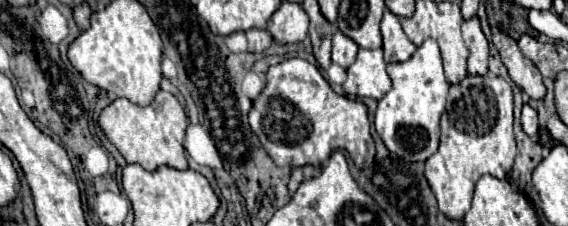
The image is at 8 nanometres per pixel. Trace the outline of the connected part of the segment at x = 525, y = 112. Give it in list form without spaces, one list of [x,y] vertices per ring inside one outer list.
[[[524,104],[524,108],[522,108],[522,128],[528,136],[534,136],[538,132],[538,114],[528,104]]]

